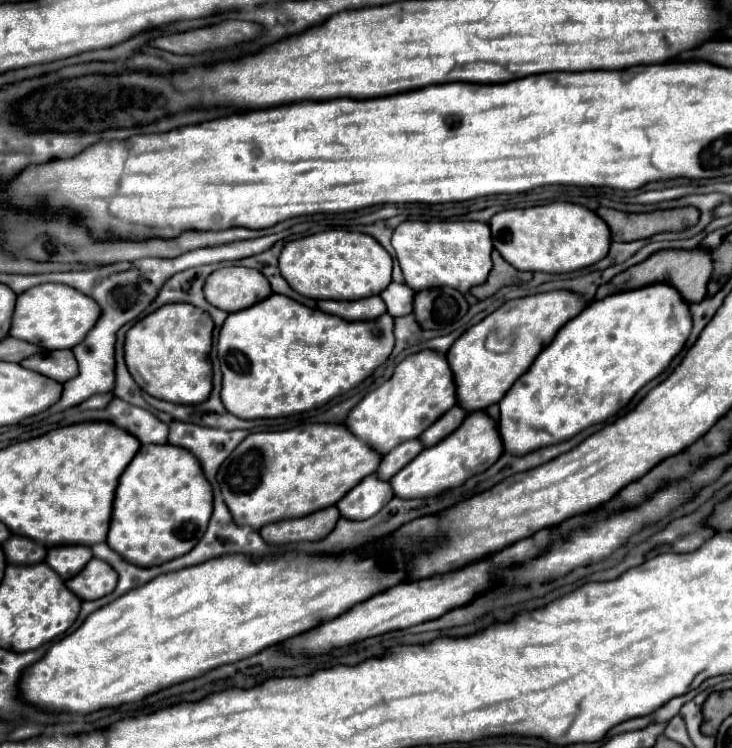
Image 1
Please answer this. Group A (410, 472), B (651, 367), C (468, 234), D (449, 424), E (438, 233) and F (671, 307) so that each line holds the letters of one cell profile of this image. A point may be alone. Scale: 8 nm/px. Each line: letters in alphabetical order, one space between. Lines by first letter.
A
B F
C E
D

